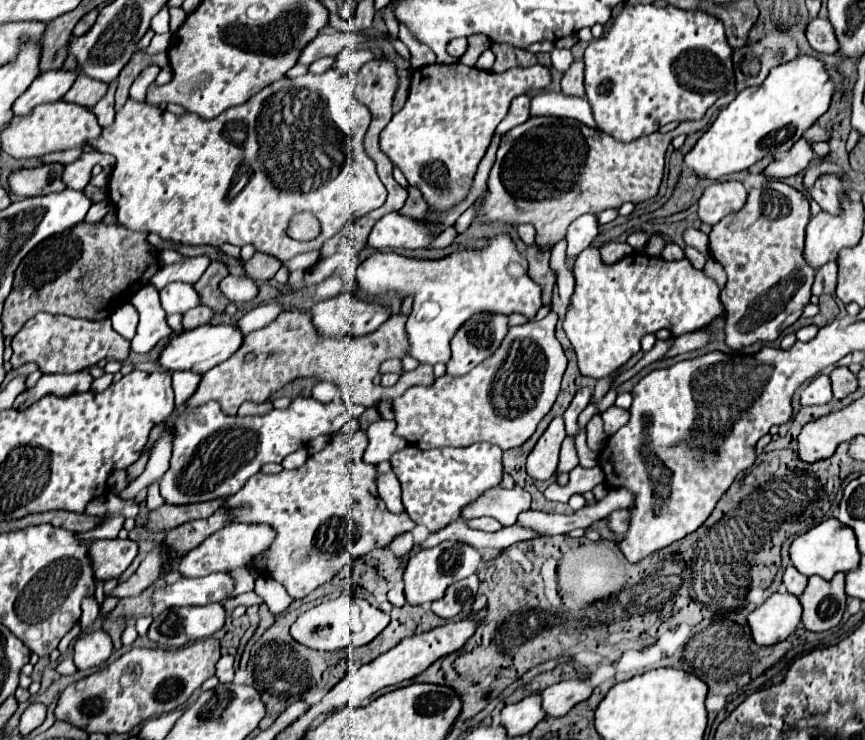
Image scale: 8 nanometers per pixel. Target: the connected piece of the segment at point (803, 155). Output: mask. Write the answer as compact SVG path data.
M801 138L789 152L787 156L783 156L783 160L775 160L771 162L765 170L763 176L765 178L787 178L787 176L795 176L799 172L803 172L807 168L807 164L813 158L813 150L809 146L809 142L805 138Z

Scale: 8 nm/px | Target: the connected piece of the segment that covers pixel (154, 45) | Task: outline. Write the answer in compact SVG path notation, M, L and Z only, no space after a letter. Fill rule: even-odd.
M155 34L151 40L151 44L149 44L147 48L143 48L141 52L145 52L145 54L159 54L159 52L165 52L165 50L169 48L169 38L171 38L171 34L163 34L163 36Z

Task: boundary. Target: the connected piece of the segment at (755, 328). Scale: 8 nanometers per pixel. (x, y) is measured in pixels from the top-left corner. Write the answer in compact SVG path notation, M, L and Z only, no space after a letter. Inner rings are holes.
M767 180L763 186L753 188L749 192L747 204L739 214L723 218L713 226L709 238L711 256L723 266L727 274L727 286L721 292L721 302L727 310L727 326L725 326L725 342L739 350L753 342L773 342L787 326L791 326L803 312L803 306L811 298L811 286L815 278L815 270L803 258L803 242L805 242L805 226L809 222L809 200L805 194L795 190L793 186ZM775 286L779 286L779 298L761 298L769 294Z

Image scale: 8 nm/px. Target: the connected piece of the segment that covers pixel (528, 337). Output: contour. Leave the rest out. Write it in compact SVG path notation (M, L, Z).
M549 312L543 320L531 320L521 326L513 326L509 328L497 352L483 360L479 366L475 366L469 374L459 378L451 378L449 374L445 374L441 378L435 378L433 386L429 388L423 386L409 388L403 396L393 400L393 412L397 422L395 434L407 438L407 442L419 446L419 450L433 450L441 446L457 448L471 446L475 442L497 444L501 450L521 446L527 438L533 436L537 424L551 410L559 394L561 376L567 368L567 356L555 336L557 320L559 320L557 314Z

